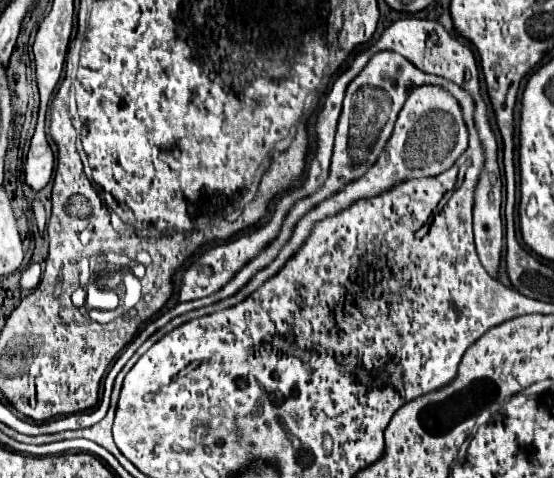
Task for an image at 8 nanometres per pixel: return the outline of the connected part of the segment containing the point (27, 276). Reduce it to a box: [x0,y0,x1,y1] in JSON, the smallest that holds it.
[20,263,42,289]

